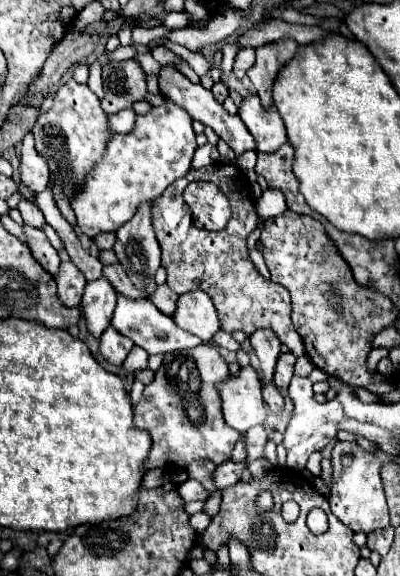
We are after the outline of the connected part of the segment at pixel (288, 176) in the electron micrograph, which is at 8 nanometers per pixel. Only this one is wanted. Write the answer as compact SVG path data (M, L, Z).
M285 143L275 153L259 153L255 171L261 177L265 177L265 181L269 183L271 189L281 189L281 193L287 199L287 209L291 209L299 215L311 215L313 219L321 221L323 217L305 203L305 199L299 191L299 181L293 175L293 153L295 153L295 149L289 143Z

